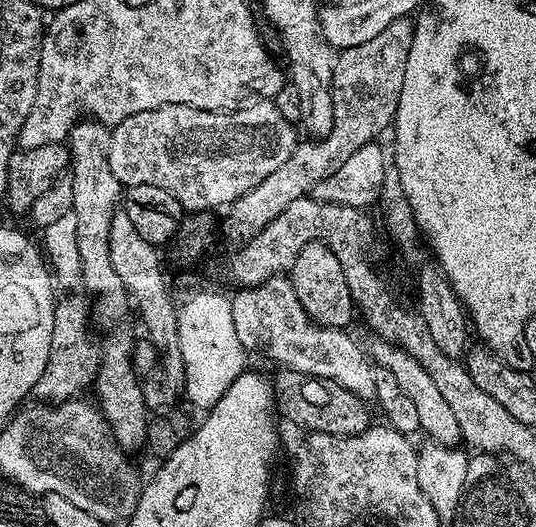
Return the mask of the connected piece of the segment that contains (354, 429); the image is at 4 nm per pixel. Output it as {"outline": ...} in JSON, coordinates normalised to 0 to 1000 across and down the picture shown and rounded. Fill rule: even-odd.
{"outline":[[[524,698],[519,708],[519,713],[507,715],[513,774],[526,791],[532,787],[550,810],[569,812],[571,822],[601,820],[627,827],[660,827],[692,810],[690,769],[655,740],[627,729],[623,721],[588,717],[541,698]]]}

